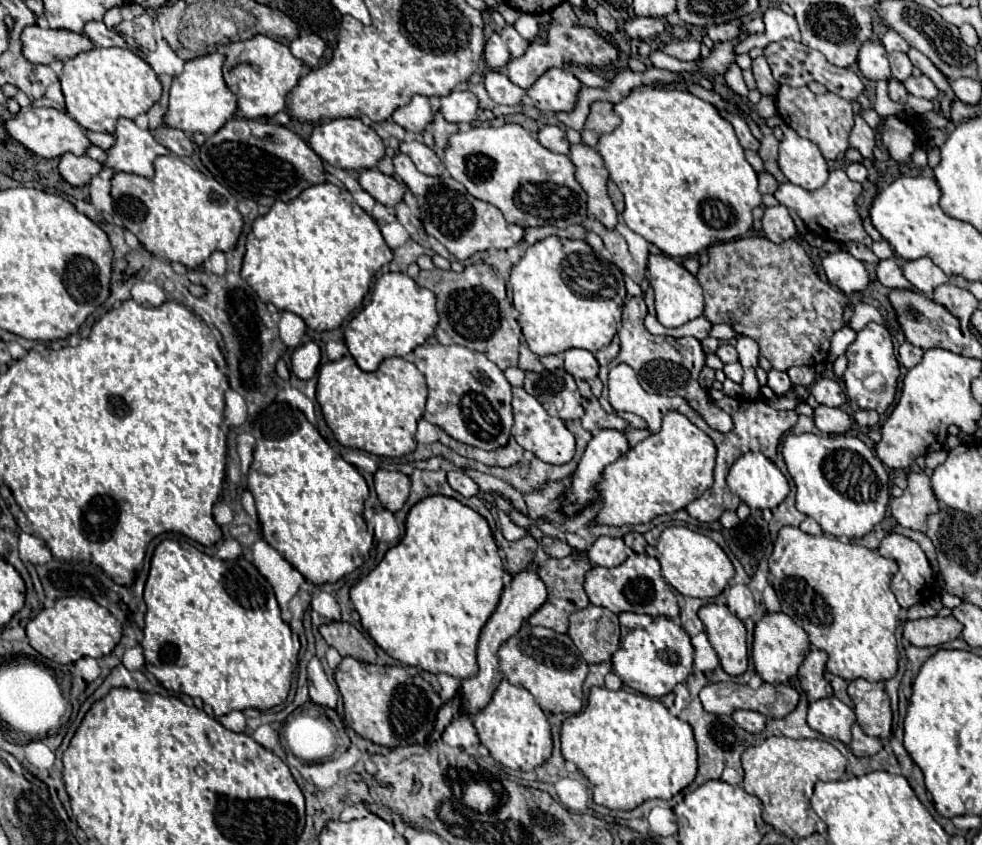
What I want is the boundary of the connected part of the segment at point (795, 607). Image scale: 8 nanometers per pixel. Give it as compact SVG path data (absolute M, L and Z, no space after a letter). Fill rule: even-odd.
M784 526L774 542L774 552L768 566L770 584L778 594L782 612L806 630L810 642L818 650L828 654L826 668L832 674L844 680L864 678L868 682L884 682L896 674L898 648L894 630L899 623L901 607L890 590L890 580L898 572L898 564L894 560L888 560L880 556L880 552L868 550L852 541L840 541L834 536L810 536L796 526Z

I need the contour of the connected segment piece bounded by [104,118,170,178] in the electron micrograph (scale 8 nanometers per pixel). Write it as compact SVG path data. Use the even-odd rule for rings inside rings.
M120 118L116 124L116 144L108 150L106 166L116 172L132 172L144 178L154 178L154 158L160 154L170 154L150 130L138 128L132 120Z

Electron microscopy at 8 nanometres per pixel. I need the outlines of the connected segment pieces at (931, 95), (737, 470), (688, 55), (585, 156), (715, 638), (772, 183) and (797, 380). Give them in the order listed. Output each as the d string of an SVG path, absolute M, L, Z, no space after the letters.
M922 74L920 78L910 76L908 80L904 80L904 84L906 84L906 90L908 90L910 94L918 96L918 98L934 100L934 98L940 94L940 92L938 92L938 88L934 86L934 82L930 82L930 78L926 78L924 74Z
M762 452L742 454L732 464L726 482L752 510L776 508L790 492L786 476Z
M682 40L682 42L672 42L662 48L662 52L678 58L678 60L698 60L700 58L700 42L698 40Z
M574 144L570 146L570 160L576 166L576 180L588 196L588 214L598 218L604 226L614 228L618 214L608 196L610 172L606 170L602 156L586 144Z
M706 604L698 610L704 630L726 674L740 676L748 668L746 628L724 604Z
M762 172L760 176L758 176L758 180L760 180L760 192L762 194L774 194L776 192L776 188L778 188L778 182L768 174L768 172Z
M798 366L798 368L790 368L788 376L790 376L794 386L806 386L808 388L818 378L818 372L814 366Z

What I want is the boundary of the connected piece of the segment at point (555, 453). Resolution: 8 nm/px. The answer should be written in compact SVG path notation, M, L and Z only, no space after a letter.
M512 388L514 400L512 400L512 408L514 408L514 426L512 426L512 436L516 438L516 442L524 448L530 450L534 456L538 456L542 462L548 464L566 464L574 458L576 454L576 440L572 436L572 432L566 428L566 424L556 418L550 416L544 406L530 396L524 388Z

